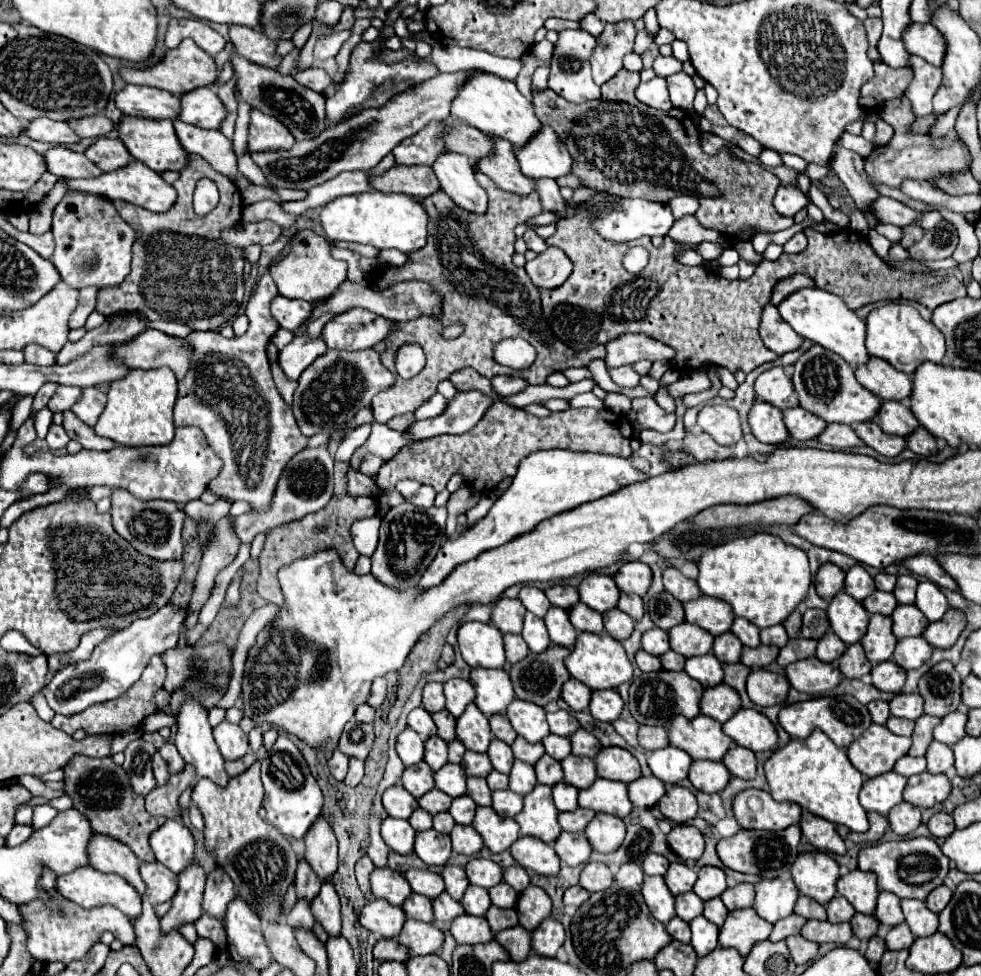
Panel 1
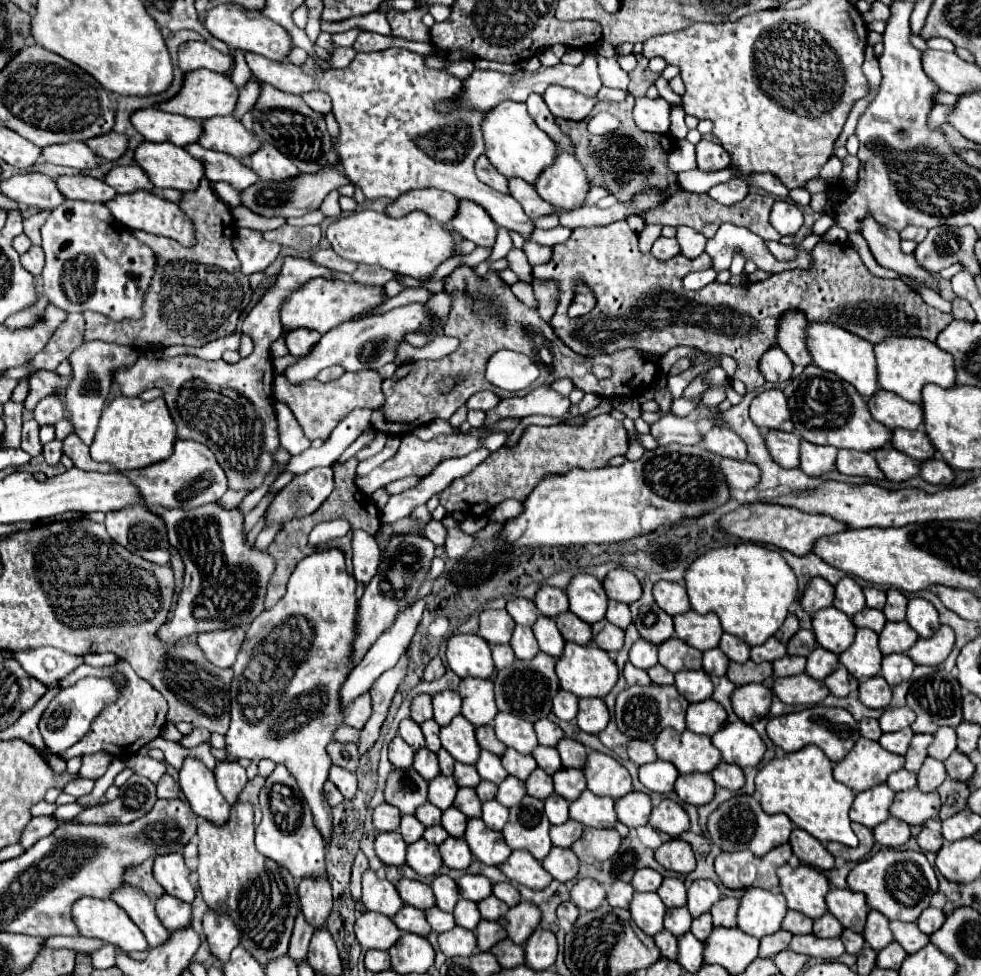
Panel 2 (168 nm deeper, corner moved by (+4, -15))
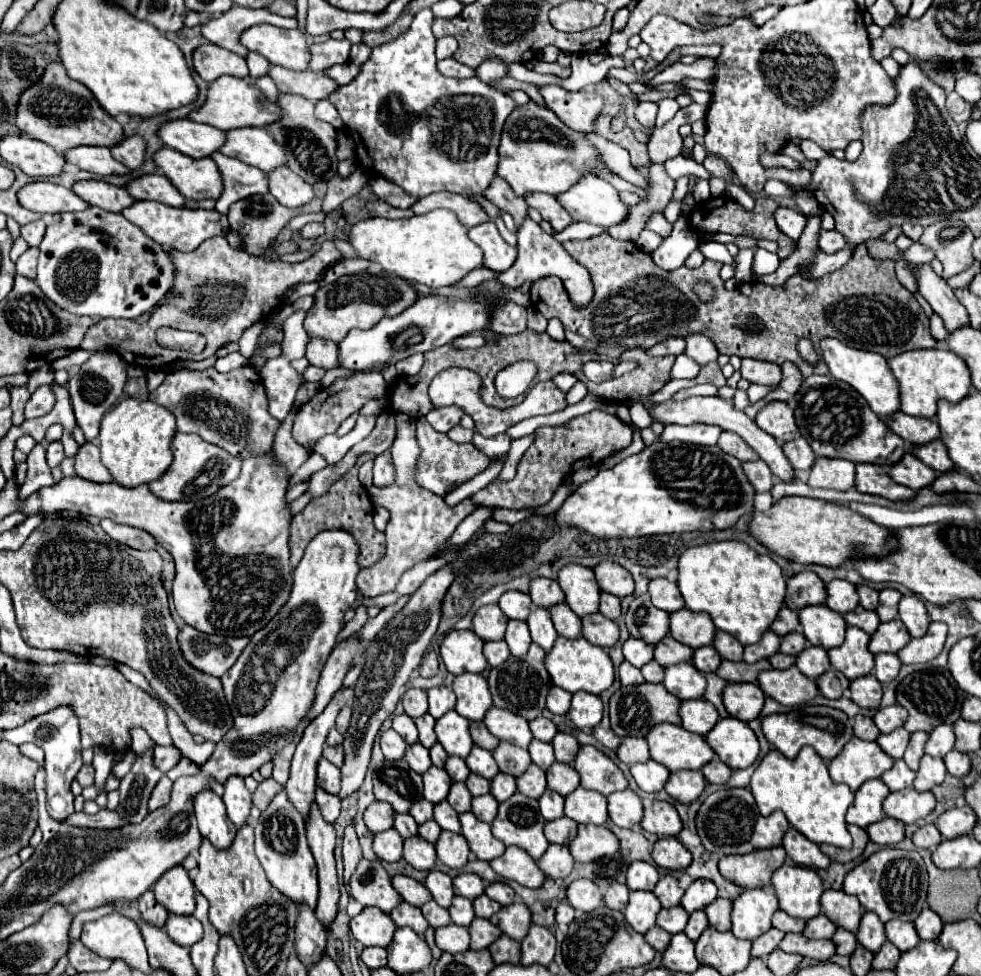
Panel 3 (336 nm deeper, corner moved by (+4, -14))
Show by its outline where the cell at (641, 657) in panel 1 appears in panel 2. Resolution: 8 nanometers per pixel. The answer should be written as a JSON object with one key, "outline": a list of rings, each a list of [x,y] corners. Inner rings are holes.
{"outline":[[[627,661],[625,669],[623,669],[623,675],[627,679],[627,685],[651,685],[651,679],[647,675],[647,671],[643,669],[637,669],[633,663]]]}

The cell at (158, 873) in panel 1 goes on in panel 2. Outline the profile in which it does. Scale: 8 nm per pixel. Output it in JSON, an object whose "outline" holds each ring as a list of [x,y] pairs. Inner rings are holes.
{"outline":[[[165,893],[163,897],[155,899],[155,911],[163,927],[167,927],[169,931],[191,923],[191,905],[183,903],[181,899],[175,899],[173,895]]]}

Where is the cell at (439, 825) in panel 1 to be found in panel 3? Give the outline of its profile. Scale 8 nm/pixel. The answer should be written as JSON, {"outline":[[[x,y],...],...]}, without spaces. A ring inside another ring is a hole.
{"outline":[[[429,820],[429,822],[419,826],[419,836],[425,838],[427,842],[435,842],[439,838],[439,834],[441,834],[441,828],[437,826],[435,820]]]}

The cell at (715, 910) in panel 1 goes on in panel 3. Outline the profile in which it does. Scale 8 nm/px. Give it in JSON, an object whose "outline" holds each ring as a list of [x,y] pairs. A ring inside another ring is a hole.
{"outline":[[[703,910],[693,912],[693,914],[689,916],[689,922],[687,922],[685,934],[687,934],[687,938],[691,938],[691,940],[695,942],[695,940],[701,936],[701,932],[703,932],[707,926],[709,926],[709,922],[707,922],[705,912],[703,912]]]}

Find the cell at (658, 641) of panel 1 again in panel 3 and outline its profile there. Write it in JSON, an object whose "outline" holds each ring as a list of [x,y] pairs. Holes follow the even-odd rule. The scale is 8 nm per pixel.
{"outline":[[[629,638],[623,644],[623,656],[627,662],[631,662],[635,668],[641,668],[643,664],[653,660],[653,646],[639,640],[639,638]]]}

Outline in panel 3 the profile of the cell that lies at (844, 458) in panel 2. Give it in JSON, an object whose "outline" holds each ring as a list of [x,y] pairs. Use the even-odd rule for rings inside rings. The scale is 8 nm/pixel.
{"outline":[[[871,464],[857,466],[857,486],[855,488],[863,494],[883,496],[891,502],[911,502],[915,498],[915,492],[911,488],[895,484],[889,478],[885,466],[871,466]]]}

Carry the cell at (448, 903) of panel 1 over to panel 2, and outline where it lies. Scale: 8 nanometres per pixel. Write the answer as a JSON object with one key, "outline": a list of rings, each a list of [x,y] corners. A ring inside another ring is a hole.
{"outline":[[[431,907],[427,913],[427,921],[431,925],[433,931],[437,933],[443,933],[443,931],[449,931],[455,927],[455,919],[451,913],[445,913],[445,911],[439,911],[439,907]]]}

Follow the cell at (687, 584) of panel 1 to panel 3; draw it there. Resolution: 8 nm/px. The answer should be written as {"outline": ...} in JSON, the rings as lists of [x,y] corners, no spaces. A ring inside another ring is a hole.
{"outline":[[[653,578],[649,582],[649,596],[651,596],[651,602],[665,612],[677,612],[685,608],[685,602],[681,598],[677,584],[669,582],[667,578]]]}

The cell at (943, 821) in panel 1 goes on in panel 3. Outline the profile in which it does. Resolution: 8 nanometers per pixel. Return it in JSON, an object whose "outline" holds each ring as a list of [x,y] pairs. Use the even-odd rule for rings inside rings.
{"outline":[[[925,824],[925,826],[919,826],[919,828],[917,828],[917,832],[913,834],[911,840],[913,840],[913,844],[915,844],[917,848],[935,850],[935,848],[941,844],[943,836],[941,836],[941,832],[937,830],[935,824]]]}

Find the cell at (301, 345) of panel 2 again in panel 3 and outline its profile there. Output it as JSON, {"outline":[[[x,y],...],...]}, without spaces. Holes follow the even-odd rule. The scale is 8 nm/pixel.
{"outline":[[[313,338],[307,344],[307,360],[313,366],[325,368],[325,370],[339,368],[339,350],[337,350],[337,344],[331,342],[331,340]]]}

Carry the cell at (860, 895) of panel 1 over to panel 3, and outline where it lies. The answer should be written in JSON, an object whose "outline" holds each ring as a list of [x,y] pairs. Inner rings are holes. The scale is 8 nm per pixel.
{"outline":[[[825,890],[821,896],[821,912],[839,928],[845,928],[849,932],[857,932],[863,910],[857,902],[857,898],[845,894],[843,890]]]}

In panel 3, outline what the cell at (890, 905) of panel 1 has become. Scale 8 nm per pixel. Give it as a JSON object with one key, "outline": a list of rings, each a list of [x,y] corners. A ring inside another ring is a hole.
{"outline":[[[865,912],[863,918],[861,918],[861,926],[857,930],[857,942],[861,946],[865,946],[867,950],[877,952],[883,946],[885,940],[887,940],[885,928],[883,928],[883,922],[879,922],[879,916]]]}

